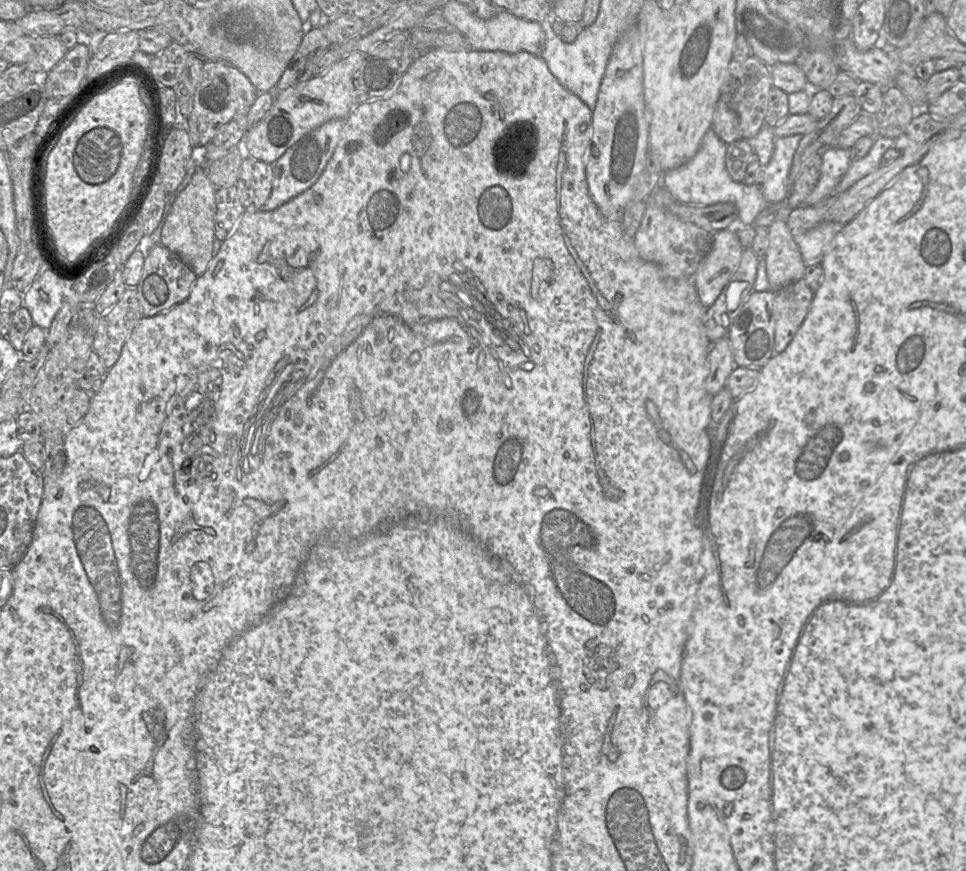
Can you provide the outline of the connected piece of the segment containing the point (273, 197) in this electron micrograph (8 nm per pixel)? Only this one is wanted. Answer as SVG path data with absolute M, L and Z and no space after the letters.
M344 119L324 123L298 140L275 163L271 164L273 185L270 196L262 208L264 211L275 211L285 206L316 184L335 153L343 125Z

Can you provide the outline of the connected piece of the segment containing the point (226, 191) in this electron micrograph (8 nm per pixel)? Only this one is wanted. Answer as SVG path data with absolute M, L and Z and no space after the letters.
M237 186L216 189L215 237L221 242L230 236L245 212Z

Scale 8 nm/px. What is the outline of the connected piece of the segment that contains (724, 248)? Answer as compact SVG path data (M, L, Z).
M726 228L714 233L711 248L700 262L693 278L699 300L706 309L713 305L736 271L743 250L733 229Z

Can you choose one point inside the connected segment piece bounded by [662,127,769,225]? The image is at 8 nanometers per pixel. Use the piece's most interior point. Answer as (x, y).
(704, 180)

